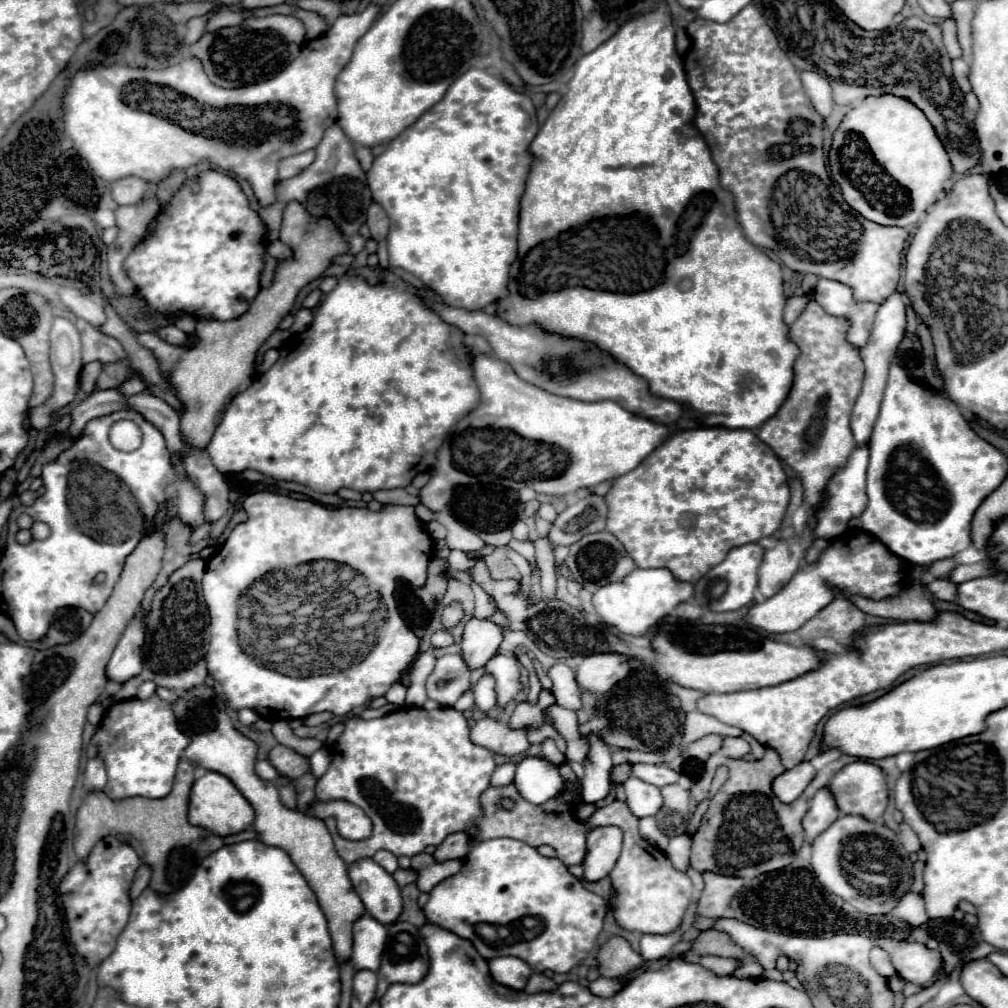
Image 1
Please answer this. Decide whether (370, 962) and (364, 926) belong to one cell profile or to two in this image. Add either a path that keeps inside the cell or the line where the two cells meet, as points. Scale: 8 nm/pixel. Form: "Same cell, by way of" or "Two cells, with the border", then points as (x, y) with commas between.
Same cell, by way of (365, 952), (375, 936)

